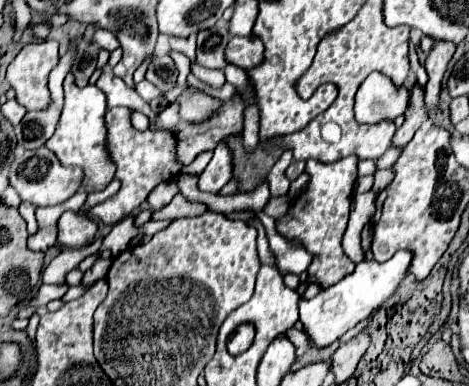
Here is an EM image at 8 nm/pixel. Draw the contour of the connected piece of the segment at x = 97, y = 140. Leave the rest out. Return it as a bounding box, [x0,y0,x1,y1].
[46,73,114,191]

